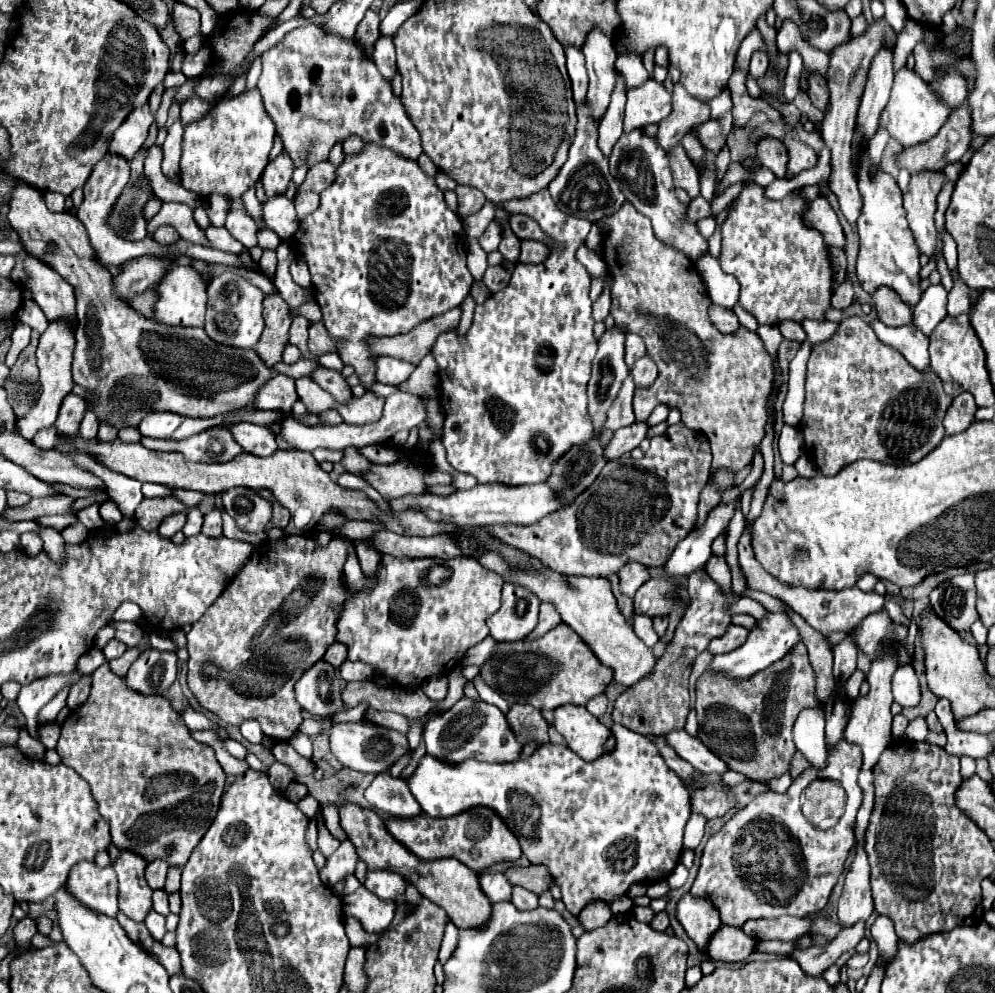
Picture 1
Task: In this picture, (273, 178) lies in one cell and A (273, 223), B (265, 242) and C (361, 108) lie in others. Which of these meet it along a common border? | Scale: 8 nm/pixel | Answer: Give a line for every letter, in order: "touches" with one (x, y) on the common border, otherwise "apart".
A: touches (276, 195)
B: apart
C: touches (290, 158)

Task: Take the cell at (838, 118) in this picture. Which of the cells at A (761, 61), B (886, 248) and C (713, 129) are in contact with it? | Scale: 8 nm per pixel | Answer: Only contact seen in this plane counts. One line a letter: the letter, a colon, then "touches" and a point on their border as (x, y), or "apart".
A: apart
B: touches (862, 202)
C: apart

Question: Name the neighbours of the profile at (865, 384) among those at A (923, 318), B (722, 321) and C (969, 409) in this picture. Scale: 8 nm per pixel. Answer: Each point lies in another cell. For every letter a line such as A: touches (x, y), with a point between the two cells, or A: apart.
A: apart
B: apart
C: touches (944, 417)

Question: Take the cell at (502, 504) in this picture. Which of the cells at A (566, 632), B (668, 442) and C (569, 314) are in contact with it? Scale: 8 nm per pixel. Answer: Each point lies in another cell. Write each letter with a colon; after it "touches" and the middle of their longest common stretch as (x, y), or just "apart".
A: apart
B: touches (528, 523)
C: touches (511, 485)

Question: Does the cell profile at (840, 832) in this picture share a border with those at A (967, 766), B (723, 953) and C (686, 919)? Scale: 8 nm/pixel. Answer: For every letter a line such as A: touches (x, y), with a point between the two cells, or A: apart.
A: apart
B: touches (732, 926)
C: touches (711, 903)

